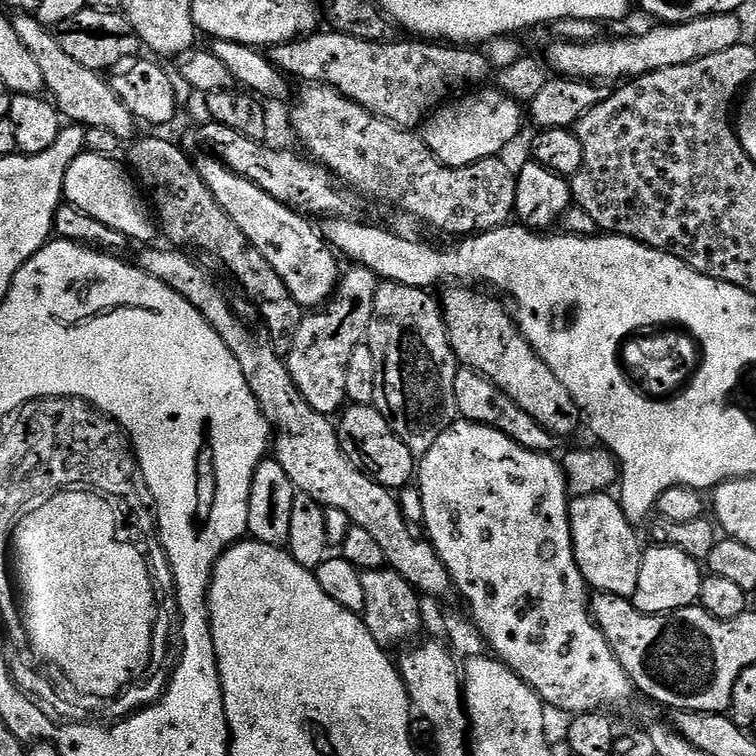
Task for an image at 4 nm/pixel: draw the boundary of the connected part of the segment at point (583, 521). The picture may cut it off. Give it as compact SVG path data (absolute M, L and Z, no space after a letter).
M608 492L577 496L568 505L568 517L570 518L572 545L578 562L578 570L582 570L584 580L588 583L589 589L631 598L634 590L638 590L638 570L640 569L642 543L640 544L639 538L636 537L637 529L626 518L624 508L620 505L619 499Z

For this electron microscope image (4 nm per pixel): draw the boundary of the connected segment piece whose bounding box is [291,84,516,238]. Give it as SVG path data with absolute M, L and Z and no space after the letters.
M309 84L301 89L291 105L292 124L296 127L301 142L309 148L307 151L311 159L323 164L349 189L365 197L368 195L376 200L384 199L386 203L417 216L422 223L429 224L440 232L453 232L456 238L467 238L473 234L503 228L513 219L516 210L516 172L504 158L487 156L485 160L461 168L447 168L432 153L430 146L426 146L423 135L407 128L399 128L394 122L375 116L370 110L358 106L358 102L343 96L338 89L325 84Z

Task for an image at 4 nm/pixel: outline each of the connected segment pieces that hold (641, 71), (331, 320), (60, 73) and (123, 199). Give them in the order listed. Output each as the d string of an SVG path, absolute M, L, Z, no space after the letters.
M735 12L721 16L703 16L691 20L689 24L660 24L652 26L645 36L628 36L625 40L592 40L589 44L557 40L549 43L546 63L557 77L570 80L623 81L625 78L645 76L648 72L662 70L670 66L682 66L710 54L722 54L730 46L745 39L744 24Z
M359 266L349 269L341 275L332 299L319 310L305 315L294 337L294 346L290 346L290 354L286 357L290 378L294 378L294 386L302 390L302 398L306 398L318 414L329 418L335 417L348 400L346 365L350 363L350 354L354 354L358 345L365 343L370 318L374 314L374 298L381 285L370 270Z
M20 14L13 19L12 25L14 30L18 30L18 38L22 38L22 46L26 46L26 50L30 50L30 55L38 61L47 95L65 121L85 129L111 130L113 134L118 134L122 142L131 141L137 135L136 115L126 106L126 102L122 102L122 98L118 98L111 83L101 73L74 62L74 58L70 58L70 54L58 46L55 35L41 20L32 14Z
M87 150L81 152L78 158L74 158L74 162L70 162L70 170L66 170L64 200L78 210L82 210L82 214L90 214L90 218L98 218L98 222L110 226L110 230L120 231L128 237L129 241L155 241L152 239L158 236L157 221L134 179L133 173L123 163L120 165L120 162L119 159L111 156L94 154Z

